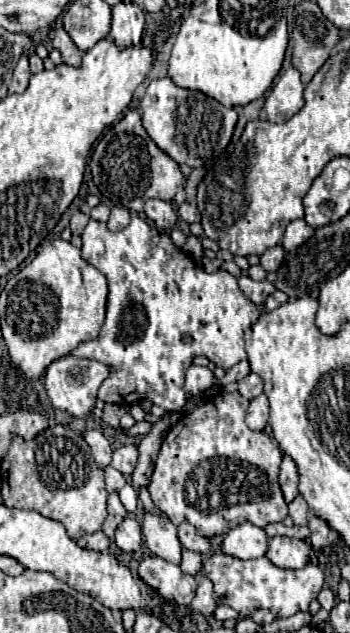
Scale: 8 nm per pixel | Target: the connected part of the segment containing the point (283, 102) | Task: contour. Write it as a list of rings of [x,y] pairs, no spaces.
[[[294,67],[286,69],[276,79],[276,83],[272,85],[264,101],[262,109],[268,121],[282,123],[282,121],[288,121],[294,113],[298,113],[298,109],[302,109],[304,105],[302,91],[304,91],[304,83],[300,81],[300,73]]]

